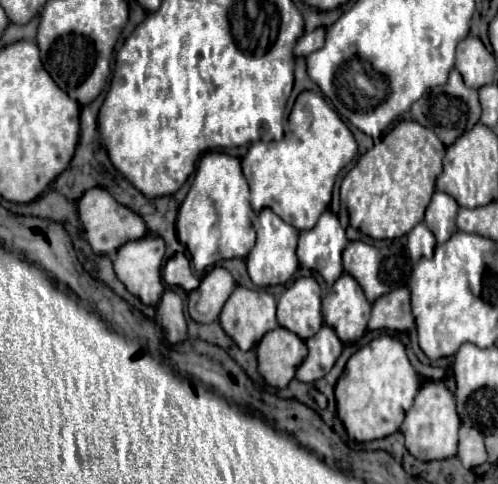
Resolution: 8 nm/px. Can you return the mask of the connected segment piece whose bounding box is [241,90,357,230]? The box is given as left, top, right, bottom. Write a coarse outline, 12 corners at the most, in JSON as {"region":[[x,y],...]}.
{"region":[[301,92],[283,140],[241,158],[255,212],[297,230],[331,202],[357,142]]}

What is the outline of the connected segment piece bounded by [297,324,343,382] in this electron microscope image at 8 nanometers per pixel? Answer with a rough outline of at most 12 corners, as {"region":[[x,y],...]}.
{"region":[[325,324],[305,344],[297,368],[301,382],[315,382],[333,368],[343,344]]}

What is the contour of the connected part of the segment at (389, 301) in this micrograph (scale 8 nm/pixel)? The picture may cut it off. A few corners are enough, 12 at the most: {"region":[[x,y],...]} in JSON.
{"region":[[407,288],[373,302],[369,330],[415,328]]}

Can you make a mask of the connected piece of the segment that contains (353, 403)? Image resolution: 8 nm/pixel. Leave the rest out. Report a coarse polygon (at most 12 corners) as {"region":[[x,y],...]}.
{"region":[[379,336],[347,360],[337,414],[357,442],[399,430],[421,380]]}

